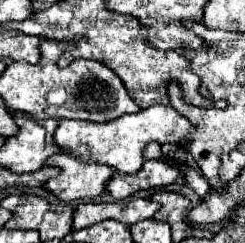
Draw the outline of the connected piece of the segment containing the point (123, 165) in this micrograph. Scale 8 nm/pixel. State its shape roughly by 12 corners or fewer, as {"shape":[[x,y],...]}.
{"shape":[[153,104],[111,122],[59,120],[55,142],[117,172],[149,142],[187,144],[195,128]]}

